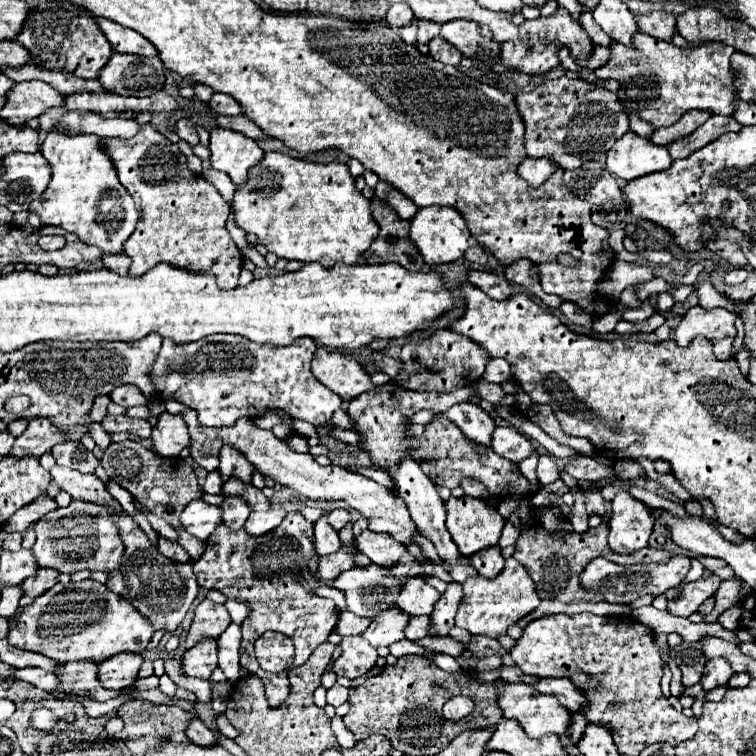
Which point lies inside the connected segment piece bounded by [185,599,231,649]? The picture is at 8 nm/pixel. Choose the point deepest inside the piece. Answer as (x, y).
(211, 619)

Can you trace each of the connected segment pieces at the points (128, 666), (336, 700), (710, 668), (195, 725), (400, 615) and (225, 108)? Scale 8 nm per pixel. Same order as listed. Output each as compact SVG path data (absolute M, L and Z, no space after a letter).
M139 653L113 655L111 659L105 659L99 663L101 685L115 691L129 687L137 679L141 665L143 665L143 657Z
M333 685L329 691L327 691L327 703L333 705L333 707L339 707L341 703L347 701L347 693L349 689L347 687L341 687L341 685Z
M711 659L711 661L707 661L707 665L705 665L701 685L703 685L705 691L709 691L709 689L715 689L715 687L719 687L719 685L725 685L731 675L733 675L731 665L729 665L725 659Z
M191 719L189 725L187 725L187 737L193 741L193 743L199 743L199 745L211 745L215 743L215 735L205 727L205 723L201 719Z
M389 607L383 609L375 615L375 621L369 625L369 629L363 633L363 637L373 645L391 645L395 641L403 639L403 631L409 623L409 617L405 611L401 611L399 607Z
M215 93L209 101L209 107L217 115L231 115L233 117L233 115L241 113L241 105L231 95L225 95L225 93Z

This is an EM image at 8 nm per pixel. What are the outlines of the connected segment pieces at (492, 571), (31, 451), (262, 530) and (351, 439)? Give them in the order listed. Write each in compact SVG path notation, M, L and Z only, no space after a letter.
M495 545L495 547L487 547L475 555L469 557L469 565L473 565L477 569L479 575L483 577L495 577L499 575L499 571L503 569L503 555L501 555L501 547Z
M31 419L25 433L17 437L15 447L11 449L11 455L41 457L45 451L51 451L53 445L65 443L69 439L71 437L65 431L61 431L47 419Z
M271 503L267 511L251 511L247 523L245 523L245 531L249 535L265 535L269 531L273 531L281 521L283 517L287 515L287 511L283 509L283 505L275 505Z
M334 428L332 429L331 433L333 433L333 436L337 439L349 443L351 445L357 445L360 446L362 444L360 435L353 430L343 430L341 428Z

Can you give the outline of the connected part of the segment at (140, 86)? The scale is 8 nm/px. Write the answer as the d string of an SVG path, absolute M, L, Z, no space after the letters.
M113 53L99 75L99 83L103 85L103 89L117 95L155 95L165 83L163 61L159 57L147 59L139 55Z

